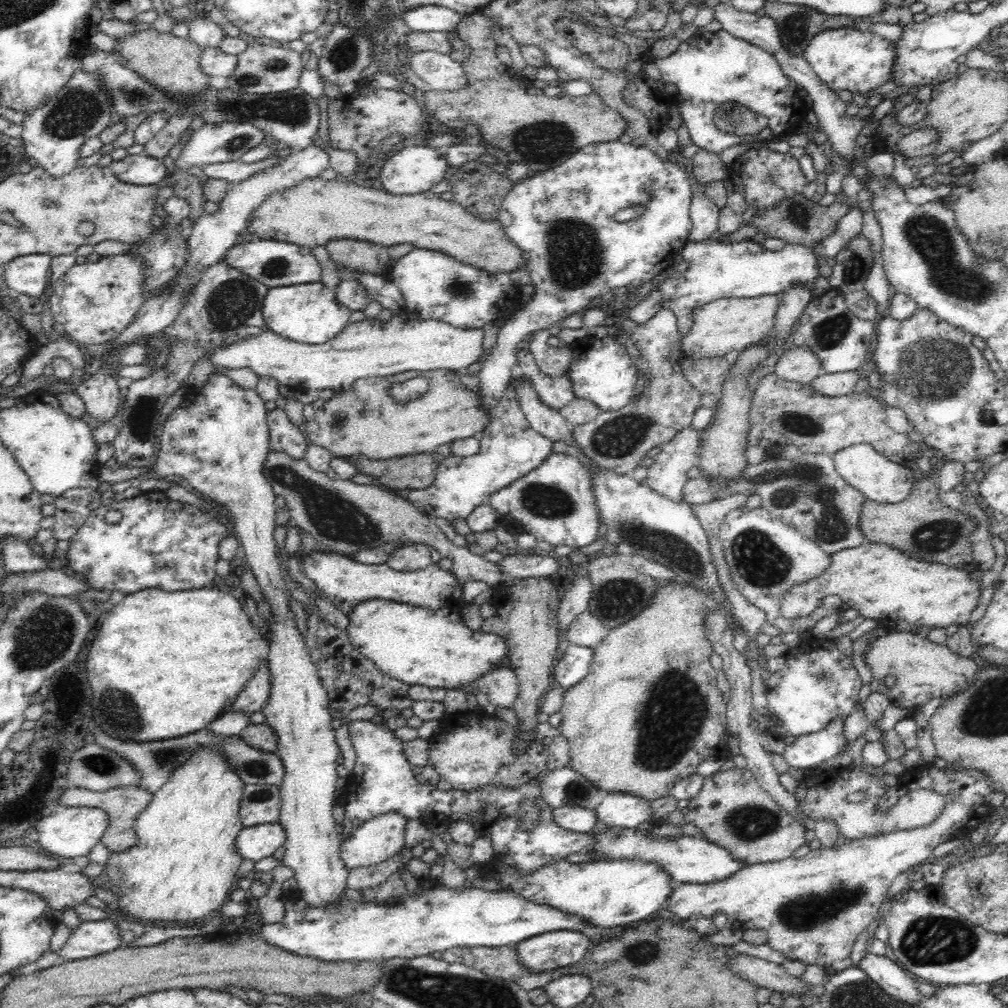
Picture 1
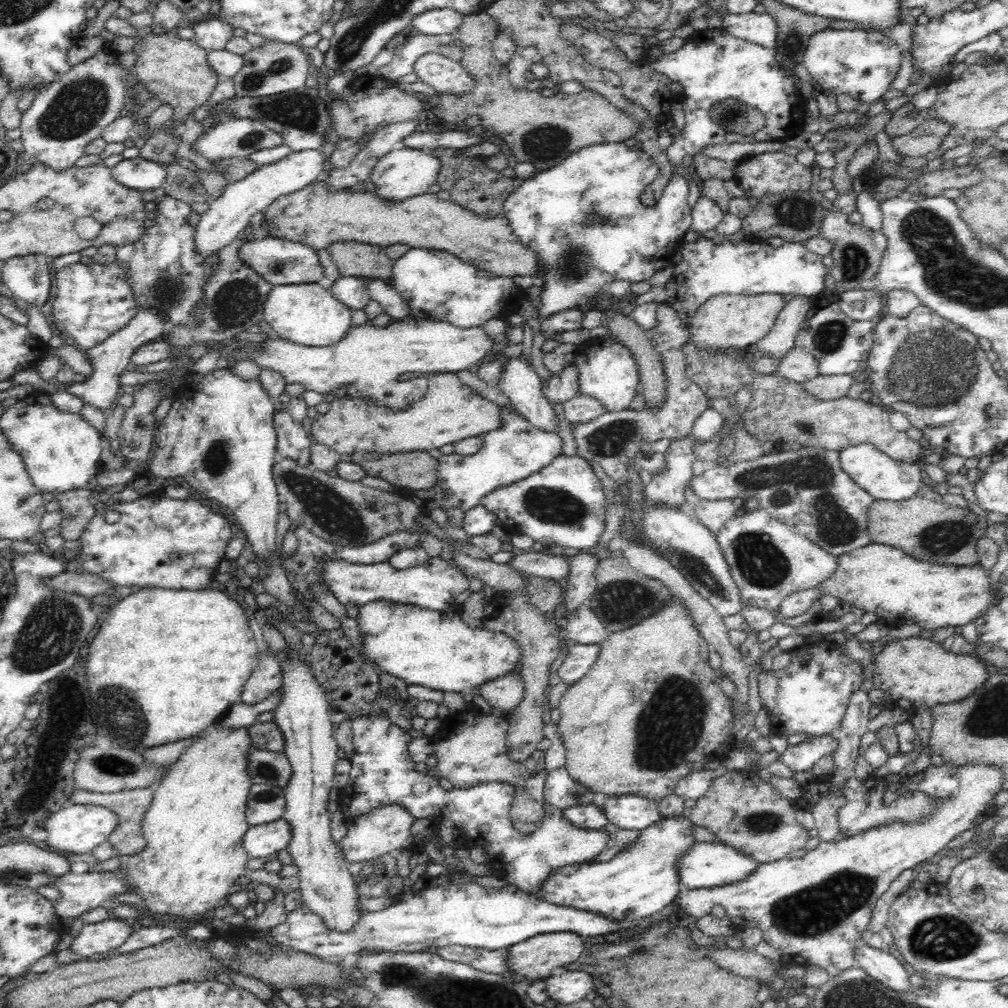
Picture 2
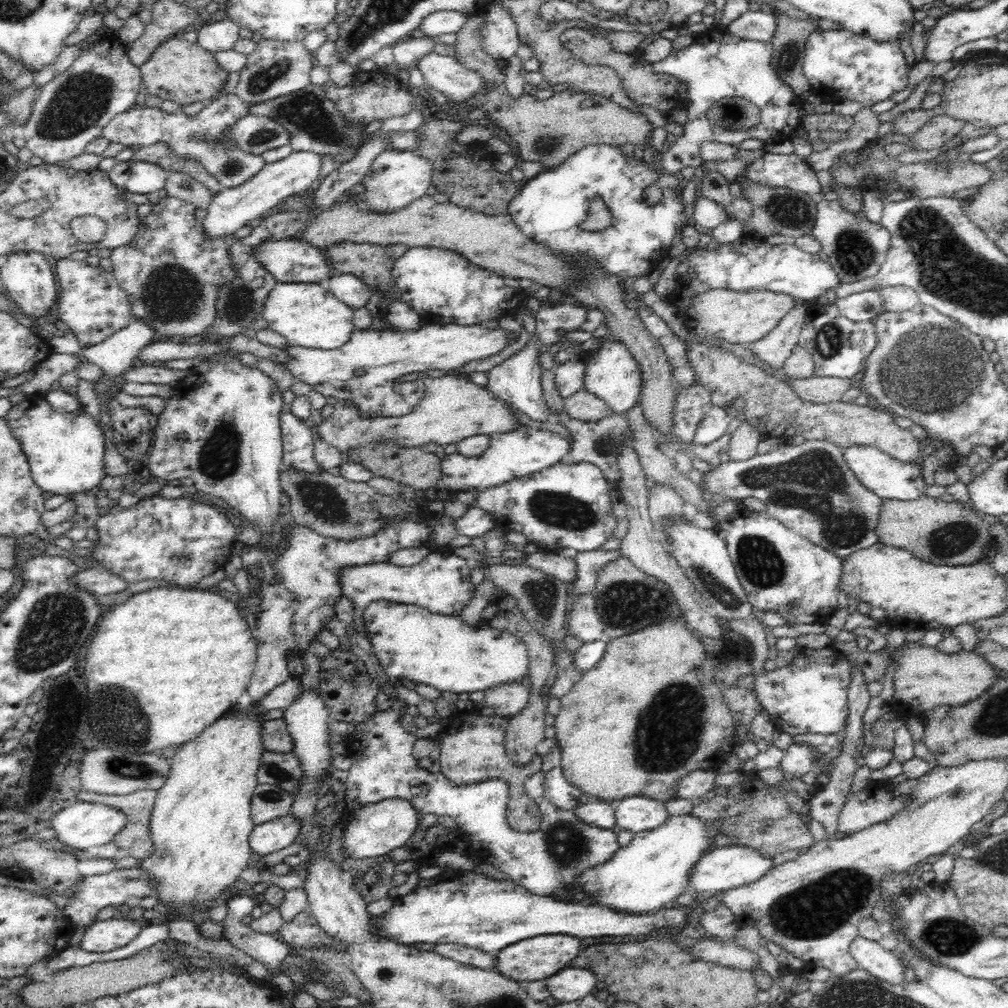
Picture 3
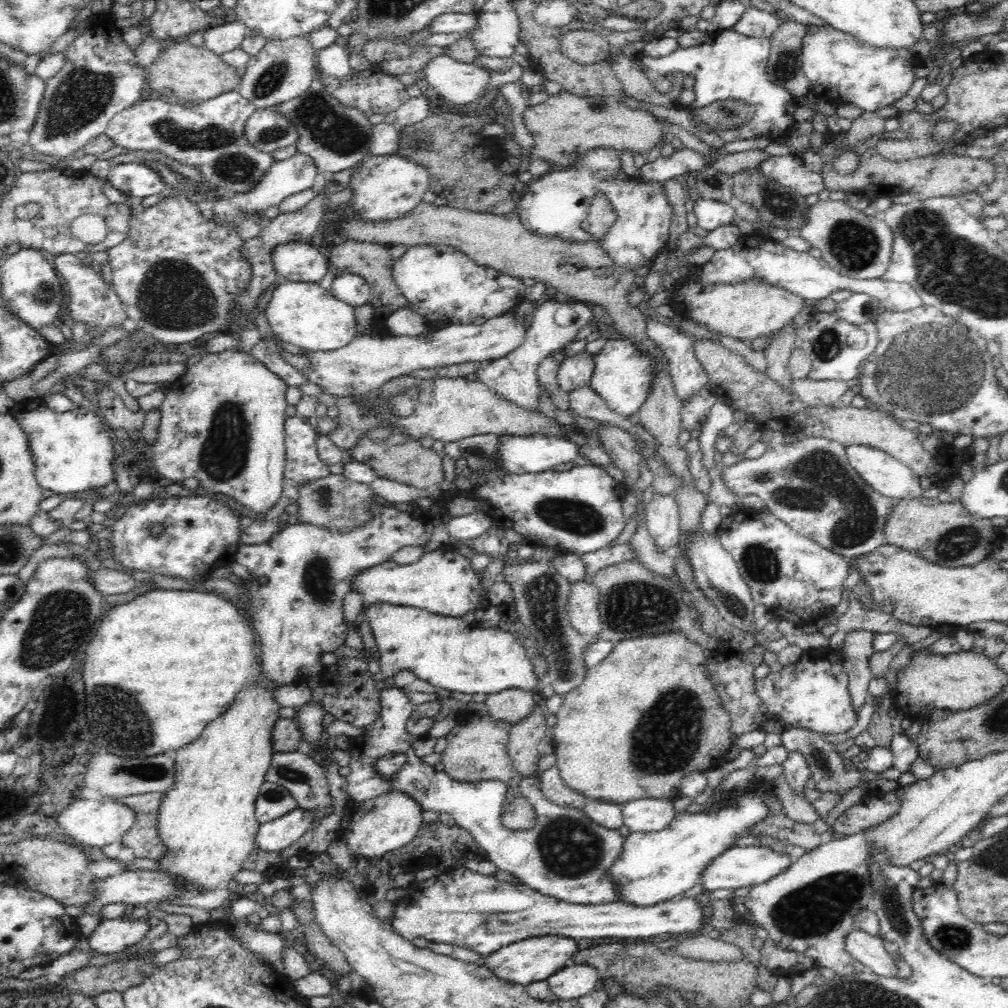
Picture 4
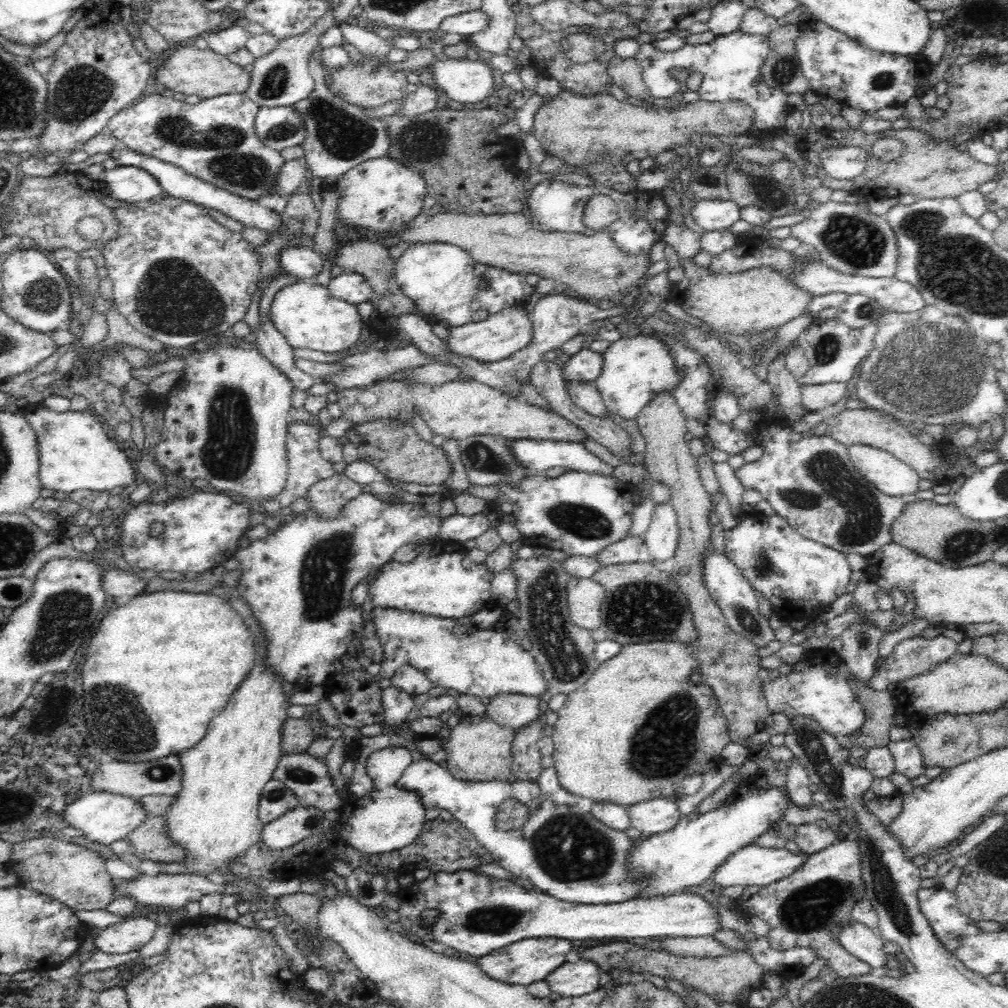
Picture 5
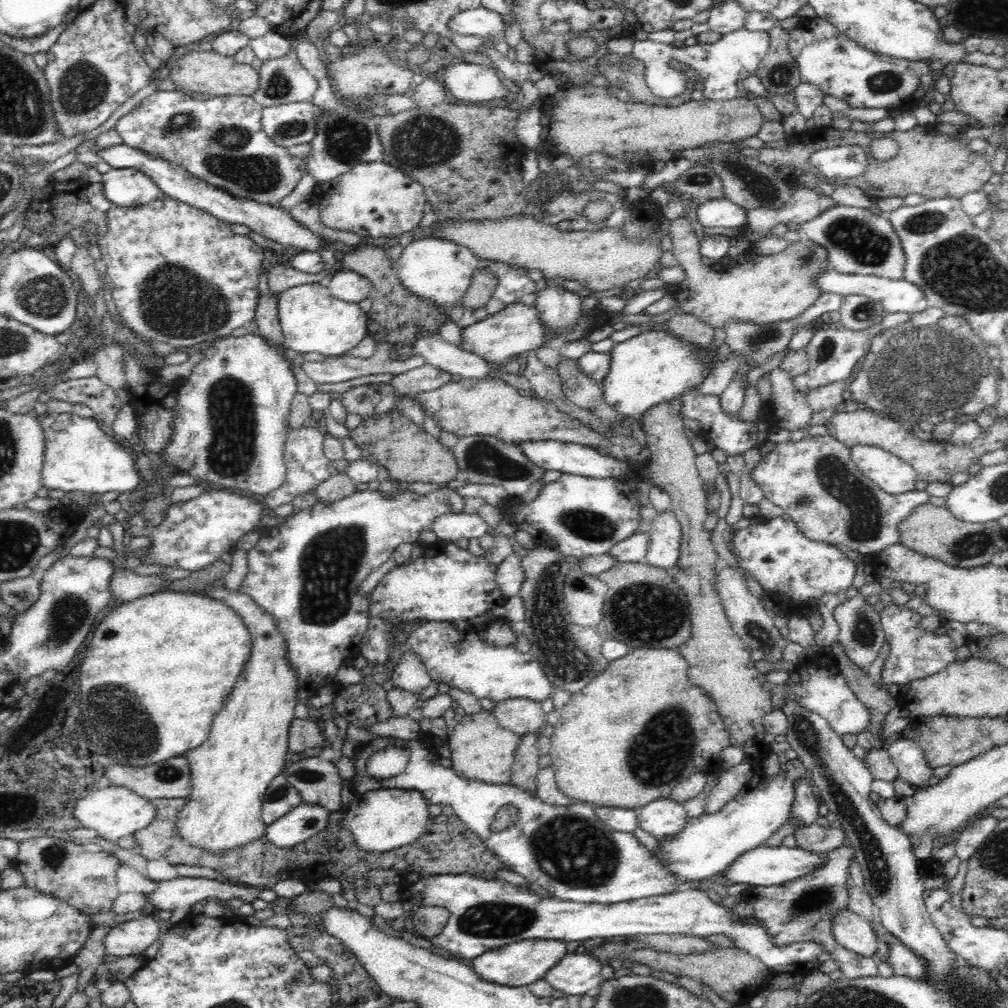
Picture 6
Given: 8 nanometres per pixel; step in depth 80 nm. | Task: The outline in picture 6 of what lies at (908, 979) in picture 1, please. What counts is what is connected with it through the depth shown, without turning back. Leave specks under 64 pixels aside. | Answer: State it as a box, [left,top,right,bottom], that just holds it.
[832,908,880,958]

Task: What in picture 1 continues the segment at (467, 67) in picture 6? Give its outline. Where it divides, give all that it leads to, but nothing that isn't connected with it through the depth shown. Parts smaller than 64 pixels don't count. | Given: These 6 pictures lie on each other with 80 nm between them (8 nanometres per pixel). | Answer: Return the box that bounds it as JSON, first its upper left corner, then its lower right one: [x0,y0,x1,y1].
[409,50,466,93]

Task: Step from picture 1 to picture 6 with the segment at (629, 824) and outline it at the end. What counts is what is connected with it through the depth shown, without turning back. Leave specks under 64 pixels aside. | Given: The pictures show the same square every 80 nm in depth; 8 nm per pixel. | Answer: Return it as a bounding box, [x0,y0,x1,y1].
[636,798,689,841]

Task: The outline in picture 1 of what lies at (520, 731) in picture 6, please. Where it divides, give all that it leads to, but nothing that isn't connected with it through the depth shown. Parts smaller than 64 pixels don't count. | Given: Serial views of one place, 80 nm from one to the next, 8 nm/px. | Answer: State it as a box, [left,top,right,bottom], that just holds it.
[475,665,518,708]

